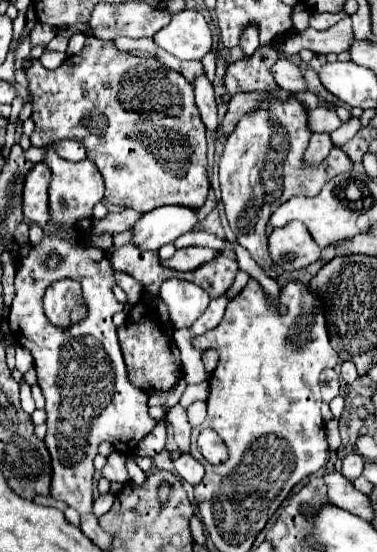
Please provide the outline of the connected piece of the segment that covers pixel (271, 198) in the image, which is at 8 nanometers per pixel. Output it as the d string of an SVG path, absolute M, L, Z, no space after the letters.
M287 99L283 103L263 103L261 109L245 115L237 123L219 159L219 181L229 227L233 229L237 243L251 253L255 263L259 263L271 279L279 277L267 249L267 223L273 211L291 197L319 195L327 181L339 173L351 171L353 167L351 159L335 147L319 169L303 169L303 149L307 149L309 137L311 131L307 127L307 113L301 103L295 99Z

